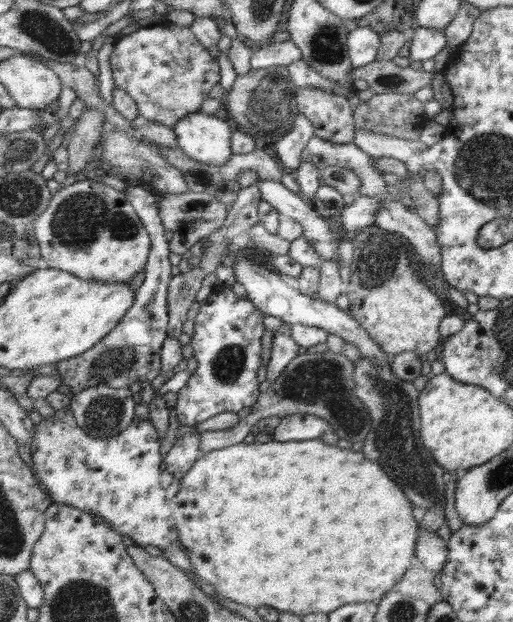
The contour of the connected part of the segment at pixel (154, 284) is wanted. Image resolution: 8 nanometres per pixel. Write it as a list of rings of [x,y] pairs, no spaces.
[[[129,181],[126,186],[126,197],[142,220],[151,241],[149,256],[144,266],[145,278],[136,290],[134,305],[126,311],[124,317],[112,331],[108,332],[108,335],[79,356],[69,357],[57,363],[56,373],[61,384],[70,386],[68,396],[71,399],[84,389],[102,384],[113,389],[129,389],[135,381],[141,384],[145,381],[152,382],[161,373],[161,349],[168,335],[168,283],[173,276],[172,263],[168,260],[169,241],[164,236],[166,229],[159,214],[160,195],[150,192],[140,183]]]

